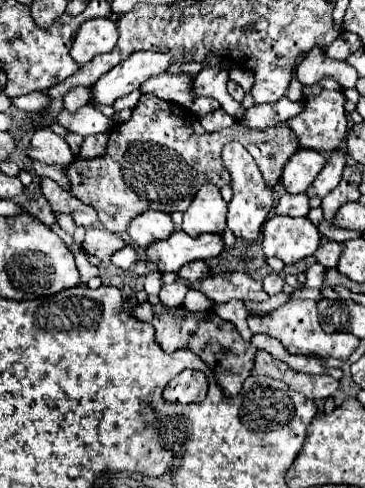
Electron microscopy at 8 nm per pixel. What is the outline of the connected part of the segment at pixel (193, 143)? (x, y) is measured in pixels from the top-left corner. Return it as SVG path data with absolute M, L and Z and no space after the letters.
M146 94L146 96L140 98L138 106L134 108L134 116L128 122L116 124L110 130L106 156L96 158L92 162L76 160L68 166L68 170L66 170L66 176L70 180L68 194L82 200L88 206L94 206L102 226L106 230L114 232L114 234L120 234L120 232L126 230L128 220L132 220L140 212L146 212L146 210L160 210L160 212L166 212L166 214L184 212L188 208L188 204L192 202L192 198L196 196L196 192L200 190L200 186L206 184L206 182L216 184L218 188L226 186L230 182L230 176L228 176L226 168L222 166L220 150L232 140L240 142L252 154L252 158L256 160L256 164L258 164L258 168L264 176L264 182L270 190L274 190L276 182L280 180L284 162L288 162L288 158L298 150L298 138L294 138L294 132L286 124L276 124L276 126L270 126L270 128L252 130L238 120L230 128L210 134L202 128L200 120L194 112L180 110L180 116L178 116L176 112L172 112L170 104L164 104L162 100L154 98L152 94Z

